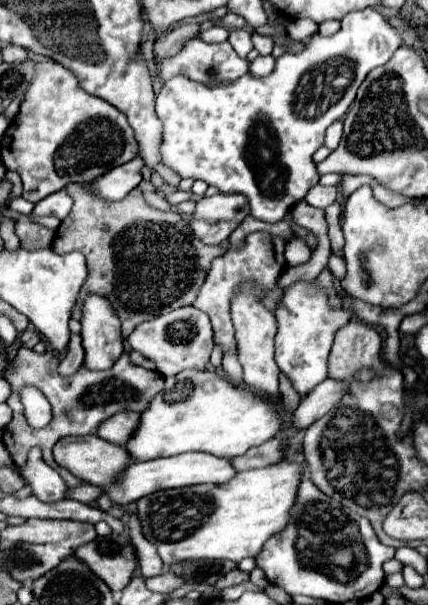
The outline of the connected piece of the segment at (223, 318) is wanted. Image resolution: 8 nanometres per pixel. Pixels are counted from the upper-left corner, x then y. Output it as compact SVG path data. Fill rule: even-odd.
M251 232L243 240L243 246L233 248L233 250L229 248L225 256L215 258L215 262L211 264L211 268L207 272L207 278L205 278L201 290L199 290L199 298L193 302L193 306L199 308L199 310L203 310L211 318L211 326L215 330L215 338L223 346L223 352L237 351L234 338L235 331L230 315L231 294L235 292L237 282L251 280L251 282L263 284L269 290L267 296L263 298L263 302L265 302L265 306L269 310L275 310L275 302L279 300L279 294L283 292L277 286L277 280L279 280L279 276L281 276L281 272L285 268L283 246L285 246L285 240L281 240L281 238L269 236L267 232Z

